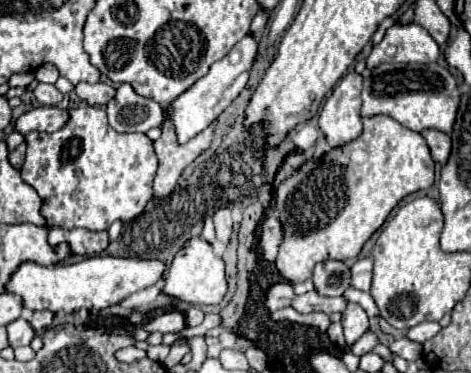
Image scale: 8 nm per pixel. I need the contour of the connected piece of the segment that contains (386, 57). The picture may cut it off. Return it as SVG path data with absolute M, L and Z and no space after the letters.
M392 25L384 39L372 49L366 59L368 69L380 63L434 63L440 57L440 47L430 33L416 25Z

